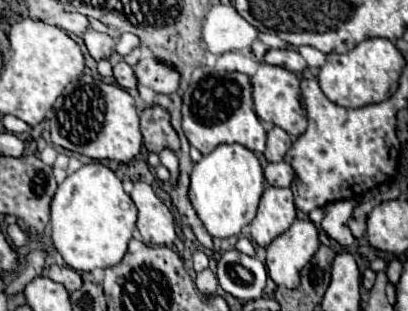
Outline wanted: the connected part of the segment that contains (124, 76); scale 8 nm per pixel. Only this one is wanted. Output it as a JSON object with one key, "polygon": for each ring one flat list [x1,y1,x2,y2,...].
{"polygon":[[124,60,114,64,114,78,116,78,116,84,122,86,122,88,136,88,134,72,132,72,132,68]]}

